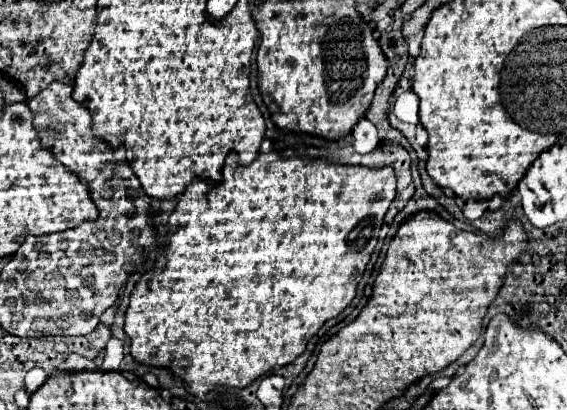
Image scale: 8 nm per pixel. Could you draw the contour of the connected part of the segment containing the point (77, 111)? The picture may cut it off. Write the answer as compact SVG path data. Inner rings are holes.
M53 82L27 102L35 116L33 120L35 120L35 128L39 132L39 140L41 140L43 148L51 150L51 154L55 154L57 160L67 168L73 168L83 154L91 154L91 152L97 152L97 154L107 152L113 154L113 158L124 157L126 150L123 145L112 149L103 140L97 140L93 136L89 110L71 98L71 90L73 90L73 86L69 86L69 84Z

